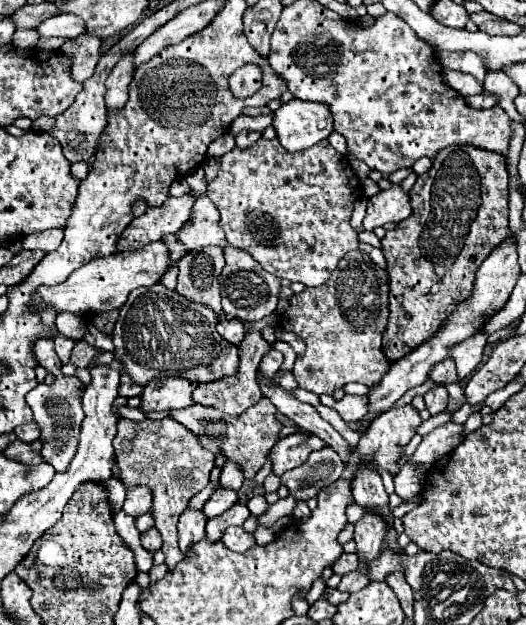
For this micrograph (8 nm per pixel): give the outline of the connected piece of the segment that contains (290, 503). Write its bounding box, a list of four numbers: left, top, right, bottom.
[260,494,298,526]

